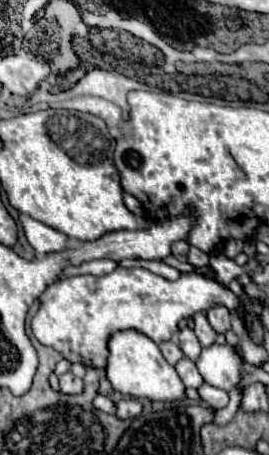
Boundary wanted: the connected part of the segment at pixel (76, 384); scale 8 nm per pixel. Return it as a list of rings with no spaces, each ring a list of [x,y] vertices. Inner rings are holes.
[[[70,371],[58,377],[60,383],[60,393],[68,393],[68,395],[76,395],[82,393],[82,379],[78,379],[76,375],[72,375]]]

